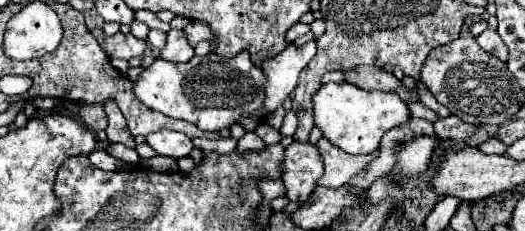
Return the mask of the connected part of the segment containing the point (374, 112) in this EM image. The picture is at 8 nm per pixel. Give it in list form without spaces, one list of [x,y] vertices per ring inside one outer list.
[[[322,84],[312,96],[314,104],[314,126],[320,128],[322,136],[328,138],[336,148],[348,154],[370,154],[380,146],[382,134],[404,122],[410,116],[408,106],[400,100],[396,92],[368,92],[354,84]]]

